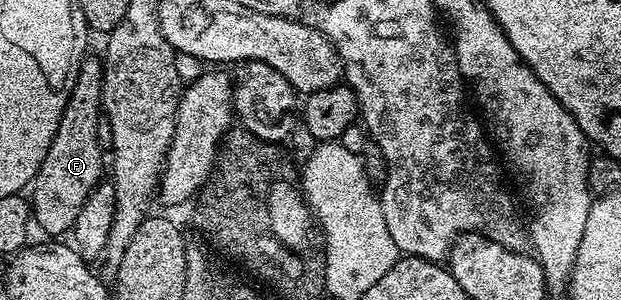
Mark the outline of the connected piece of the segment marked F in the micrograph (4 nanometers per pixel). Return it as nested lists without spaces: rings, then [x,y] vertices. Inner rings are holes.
[[[86,56],[81,59],[81,69],[61,113],[51,148],[47,148],[47,156],[43,156],[43,164],[39,164],[39,172],[31,183],[32,221],[43,233],[57,234],[53,236],[65,236],[72,231],[83,204],[87,204],[93,189],[103,181],[101,142],[97,139],[97,121],[101,122],[103,118],[102,79],[98,74],[102,69],[102,59]]]

